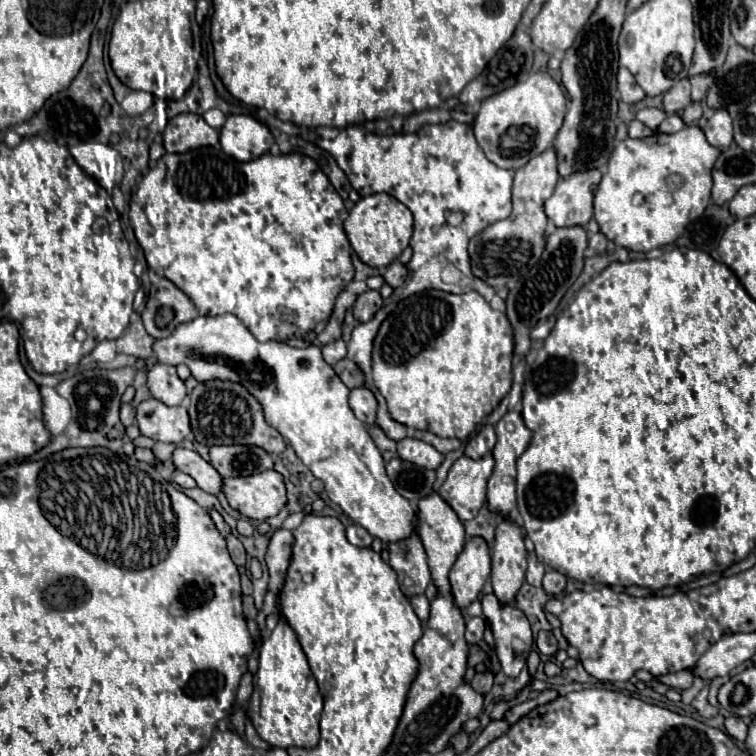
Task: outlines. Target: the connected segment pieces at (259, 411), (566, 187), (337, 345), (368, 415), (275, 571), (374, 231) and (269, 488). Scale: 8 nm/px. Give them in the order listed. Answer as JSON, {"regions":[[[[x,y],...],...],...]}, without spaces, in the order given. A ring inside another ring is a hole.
{"regions":[[[[219,378],[199,382],[189,394],[189,418],[191,418],[191,430],[199,444],[205,446],[247,444],[247,446],[259,446],[273,456],[285,450],[283,436],[265,422],[263,406],[259,404],[259,400],[239,382],[229,382]]],[[[599,170],[575,172],[559,180],[555,192],[545,202],[545,214],[555,228],[585,228],[589,224],[593,218],[593,198],[599,180]]],[[[335,340],[335,342],[331,342],[331,344],[321,346],[321,352],[323,352],[325,362],[333,366],[333,364],[335,364],[335,362],[339,362],[341,358],[345,358],[347,348],[345,348],[345,342],[343,342],[343,340]]],[[[365,386],[353,388],[351,394],[349,394],[349,406],[351,406],[351,410],[355,412],[355,416],[361,422],[365,422],[367,426],[373,426],[375,424],[377,398],[375,398],[375,394],[369,388],[365,388]]],[[[279,528],[273,532],[265,554],[265,562],[269,568],[269,590],[273,594],[281,590],[281,584],[285,580],[285,572],[291,558],[291,546],[293,546],[293,534],[289,530]]],[[[371,194],[367,198],[361,198],[351,208],[345,220],[345,232],[353,250],[365,264],[371,264],[373,268],[385,268],[395,258],[399,258],[401,252],[409,246],[409,238],[413,234],[413,216],[409,208],[403,206],[399,200],[395,200],[393,196]]],[[[265,470],[247,478],[223,478],[223,494],[233,510],[251,520],[267,520],[287,502],[283,476],[275,470]]]]}

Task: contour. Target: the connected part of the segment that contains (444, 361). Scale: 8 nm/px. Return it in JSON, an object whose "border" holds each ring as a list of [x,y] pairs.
{"border":[[[425,290],[401,300],[381,324],[373,342],[373,380],[387,400],[393,420],[441,438],[465,440],[511,390],[513,350],[513,332],[507,316],[493,310],[481,294],[465,292],[457,296],[441,290]]]}

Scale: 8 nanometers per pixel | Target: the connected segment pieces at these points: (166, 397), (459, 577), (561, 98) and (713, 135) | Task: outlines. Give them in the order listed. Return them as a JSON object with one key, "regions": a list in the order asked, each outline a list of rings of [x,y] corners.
{"regions":[[[[157,362],[151,366],[147,372],[147,386],[151,394],[167,406],[179,406],[187,396],[185,382],[177,376],[175,366],[169,364]]],[[[469,538],[455,566],[449,572],[451,596],[459,610],[465,610],[473,600],[477,600],[479,592],[489,580],[489,574],[491,574],[491,558],[485,540]]],[[[535,72],[525,82],[519,82],[487,100],[475,116],[477,142],[489,162],[505,170],[519,170],[531,158],[545,152],[559,132],[565,116],[565,94],[561,86],[547,74]]],[[[725,108],[715,110],[715,114],[707,120],[703,132],[711,146],[727,148],[733,142],[733,124],[731,124],[731,116],[727,114],[727,110]]]]}

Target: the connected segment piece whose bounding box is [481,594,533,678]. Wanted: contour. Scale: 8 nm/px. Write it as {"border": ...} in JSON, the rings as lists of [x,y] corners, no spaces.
{"border":[[[493,594],[483,600],[483,614],[491,622],[495,636],[495,652],[501,670],[509,678],[517,678],[527,664],[527,656],[533,650],[533,636],[529,620],[515,606],[501,606]]]}

